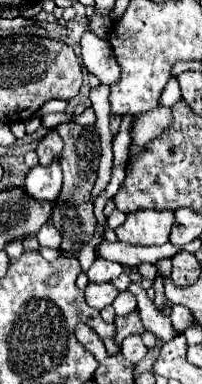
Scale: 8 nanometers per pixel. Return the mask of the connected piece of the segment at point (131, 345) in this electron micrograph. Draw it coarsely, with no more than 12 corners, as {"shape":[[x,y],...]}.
{"shape":[[140,335],[122,341],[122,355],[138,363],[148,353]]}

